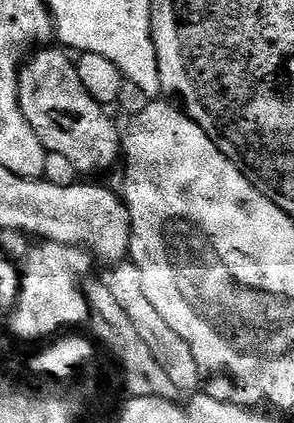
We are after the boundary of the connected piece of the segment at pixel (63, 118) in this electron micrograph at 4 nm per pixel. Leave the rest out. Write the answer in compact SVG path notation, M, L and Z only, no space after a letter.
M39 48L34 51L19 67L19 103L21 112L25 112L25 120L37 132L37 140L41 140L47 153L61 152L77 168L80 175L95 174L98 170L107 170L121 158L121 130L115 127L108 111L89 92L85 92L85 84L81 84L81 76L77 76L77 68L70 53L59 50Z

